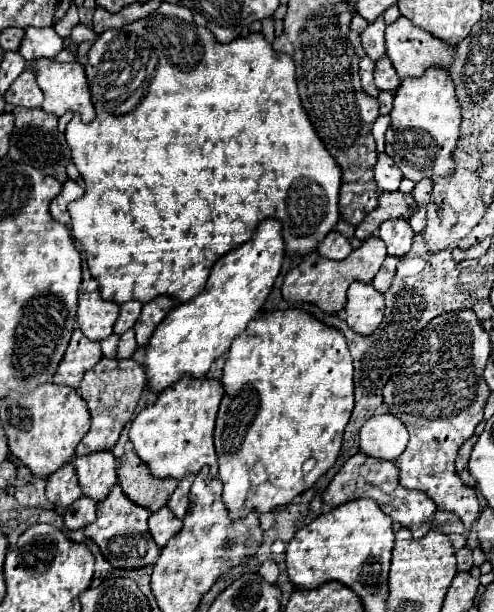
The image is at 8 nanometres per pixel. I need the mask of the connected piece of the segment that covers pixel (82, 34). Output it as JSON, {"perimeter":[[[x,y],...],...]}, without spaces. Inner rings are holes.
{"perimeter":[[[76,26],[74,30],[72,30],[72,36],[70,36],[76,44],[82,44],[82,42],[86,42],[86,40],[90,40],[90,42],[94,42],[96,40],[96,34],[90,30],[90,28],[86,28],[86,26]]]}

